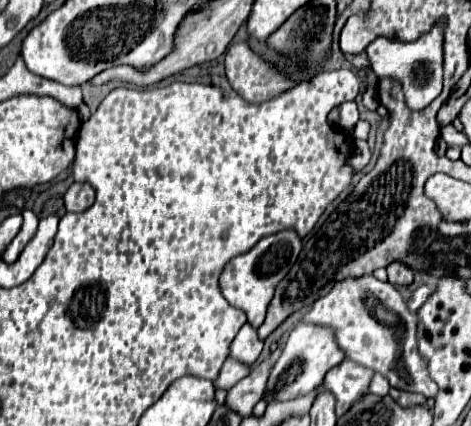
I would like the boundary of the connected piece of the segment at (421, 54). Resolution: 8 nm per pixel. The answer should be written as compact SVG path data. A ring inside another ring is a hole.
M436 21L430 31L422 33L416 41L400 41L400 39L388 39L378 37L368 47L368 59L372 69L380 79L388 77L402 85L406 105L412 111L420 111L426 105L430 105L442 91L442 61L444 61L444 21Z

